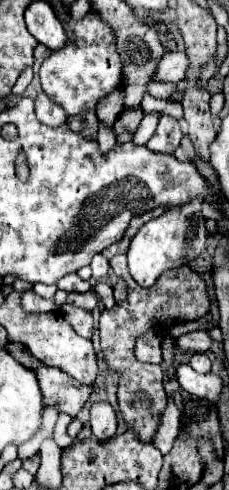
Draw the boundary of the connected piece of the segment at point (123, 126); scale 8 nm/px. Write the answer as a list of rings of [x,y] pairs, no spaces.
[[[137,108],[137,110],[125,110],[119,120],[115,122],[115,134],[123,134],[123,132],[135,132],[139,122],[143,118],[143,112]]]

